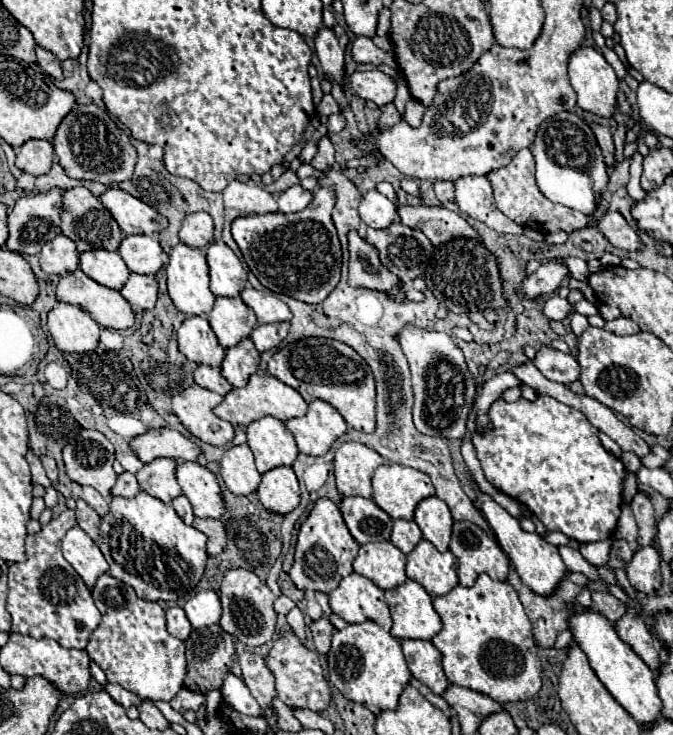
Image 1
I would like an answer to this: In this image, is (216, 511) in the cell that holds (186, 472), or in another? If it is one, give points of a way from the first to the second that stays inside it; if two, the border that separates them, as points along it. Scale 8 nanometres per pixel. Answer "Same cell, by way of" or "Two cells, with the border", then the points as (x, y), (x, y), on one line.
Same cell, by way of (200, 493)

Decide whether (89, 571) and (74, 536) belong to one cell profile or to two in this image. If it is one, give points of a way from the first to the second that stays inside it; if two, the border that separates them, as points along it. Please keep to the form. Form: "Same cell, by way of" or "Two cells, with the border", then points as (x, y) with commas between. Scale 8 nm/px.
Same cell, by way of (79, 553)

